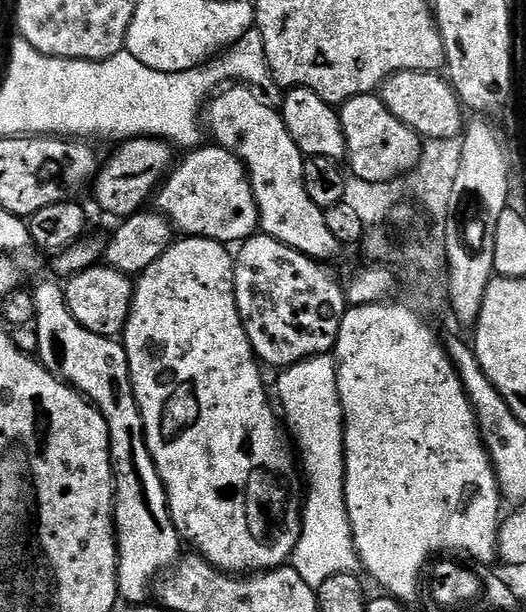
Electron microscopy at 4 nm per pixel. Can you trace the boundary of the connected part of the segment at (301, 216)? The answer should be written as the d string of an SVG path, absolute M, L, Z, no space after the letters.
M230 87L222 92L209 102L204 121L210 124L210 133L215 137L211 138L221 148L236 154L245 165L258 204L261 232L319 263L329 262L329 257L336 256L340 250L340 243L328 229L323 209L308 199L302 166L304 154L296 147L281 112L275 106L273 109L265 105L253 88Z

